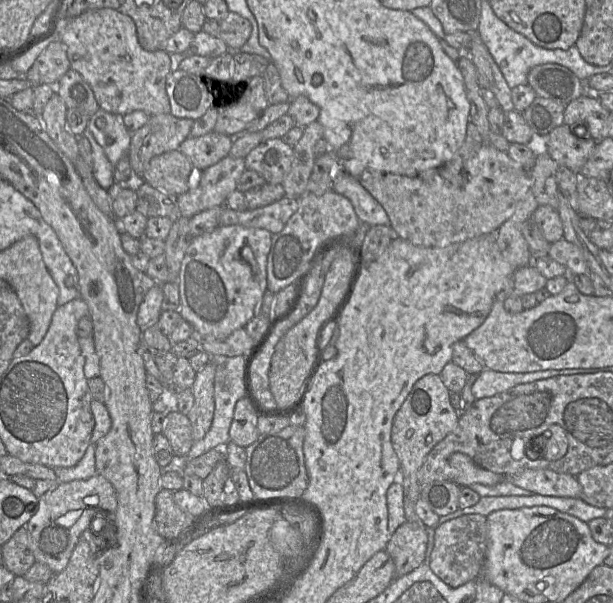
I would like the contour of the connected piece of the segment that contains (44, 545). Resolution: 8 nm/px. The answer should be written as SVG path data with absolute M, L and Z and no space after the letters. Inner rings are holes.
M99 474L85 480L59 482L39 498L38 511L27 522L27 530L31 538L31 550L38 562L46 564L55 574L61 572L67 565L72 551L82 532L91 526L91 521L102 519L114 531L116 520L117 495L113 485ZM87 496L98 497L97 506L85 503Z

